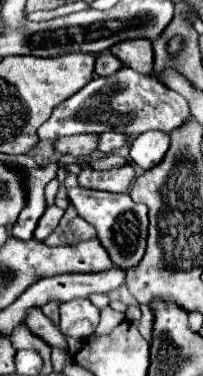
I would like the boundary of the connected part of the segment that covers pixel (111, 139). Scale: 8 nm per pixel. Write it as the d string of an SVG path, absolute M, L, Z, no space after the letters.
M114 131L112 133L102 133L102 135L98 135L96 151L102 153L102 155L110 155L126 143L128 143L128 137L124 137L122 133L114 133Z

